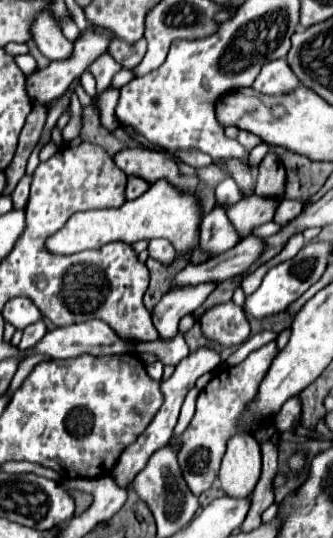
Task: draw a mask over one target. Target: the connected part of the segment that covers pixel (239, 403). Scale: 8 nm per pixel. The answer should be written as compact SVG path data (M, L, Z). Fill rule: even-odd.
M268 342L262 348L250 352L242 364L216 372L216 376L206 384L206 388L200 392L196 400L196 414L192 422L178 438L170 442L178 446L178 454L176 454L178 464L194 496L200 496L214 484L220 470L220 460L226 452L226 440L236 432L236 420L240 412L246 410L250 398L254 398L254 392L258 392L258 380L262 380L266 368L270 368L270 360L276 354L278 354L276 342Z

